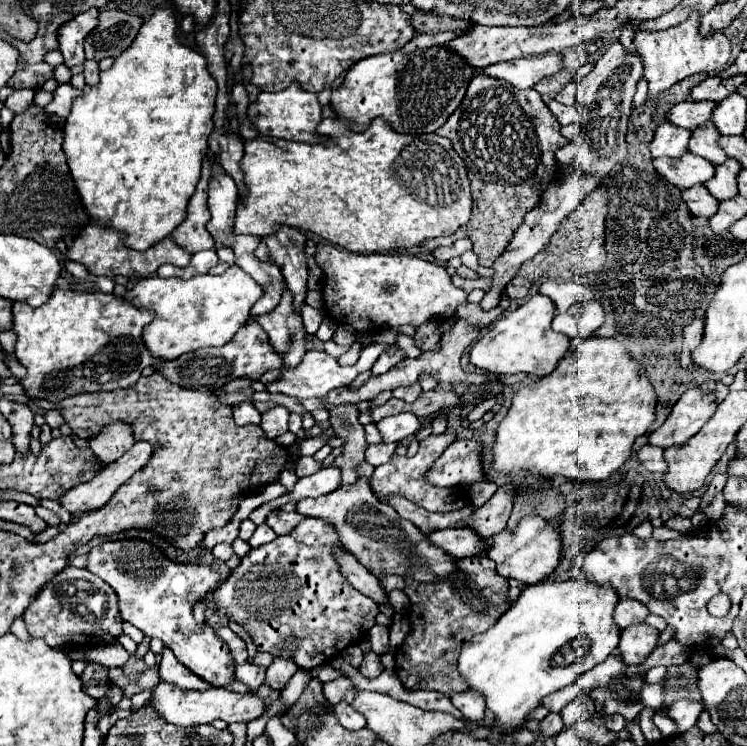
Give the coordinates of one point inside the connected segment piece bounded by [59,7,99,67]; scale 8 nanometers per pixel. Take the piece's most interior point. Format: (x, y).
(72, 34)

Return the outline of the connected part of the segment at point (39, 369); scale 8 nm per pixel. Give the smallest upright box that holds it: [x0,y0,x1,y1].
[13,289,155,401]

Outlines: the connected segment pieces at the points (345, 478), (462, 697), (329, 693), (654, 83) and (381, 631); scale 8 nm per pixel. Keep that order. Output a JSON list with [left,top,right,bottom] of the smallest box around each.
[[329,403,367,485],[451,693,485,721],[323,677,355,705],[635,13,731,97],[369,625,389,655]]

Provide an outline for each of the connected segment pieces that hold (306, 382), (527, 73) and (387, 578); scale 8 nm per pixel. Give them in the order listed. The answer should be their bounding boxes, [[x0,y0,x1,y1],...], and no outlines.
[[267,343,389,399],[483,53,563,89],[379,575,405,593]]

